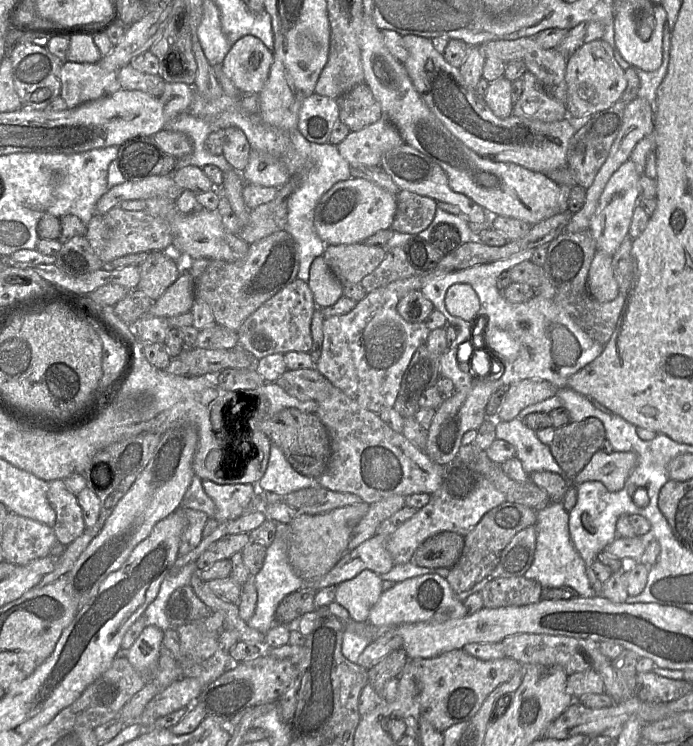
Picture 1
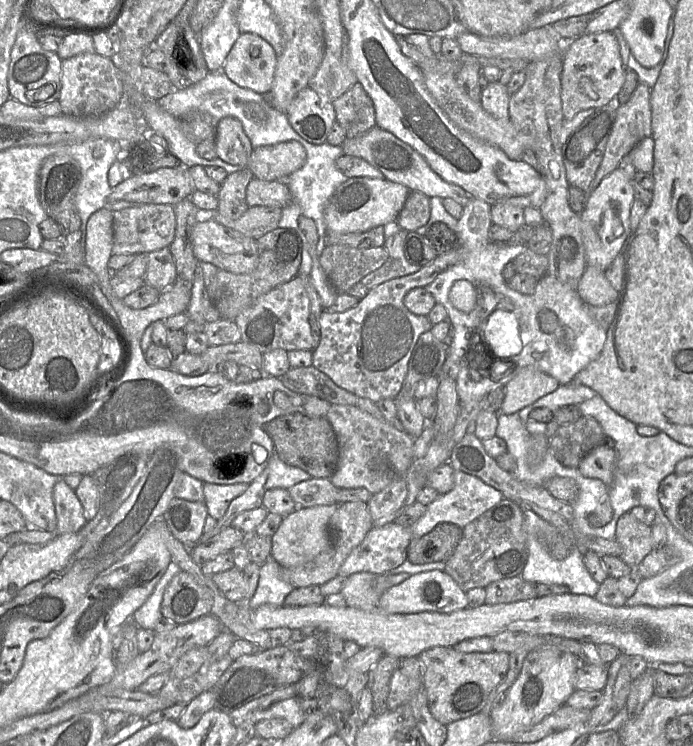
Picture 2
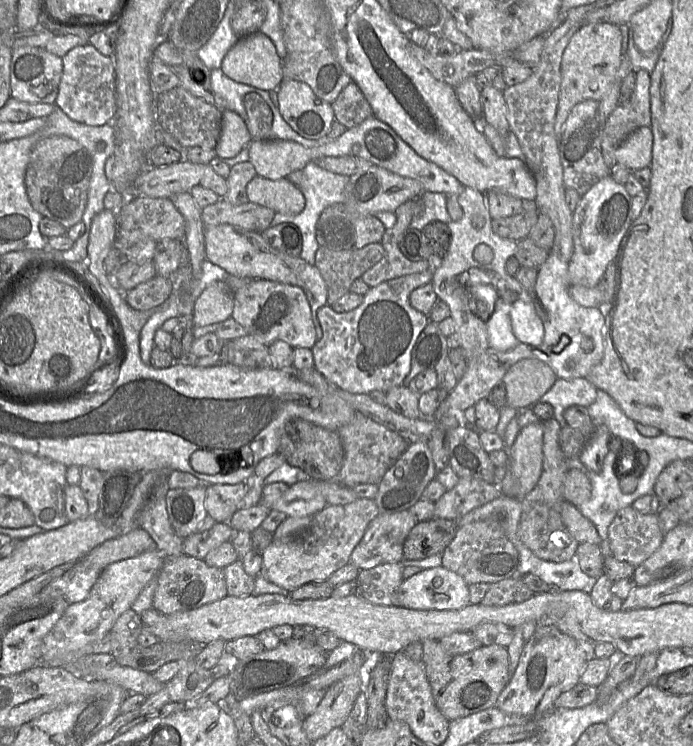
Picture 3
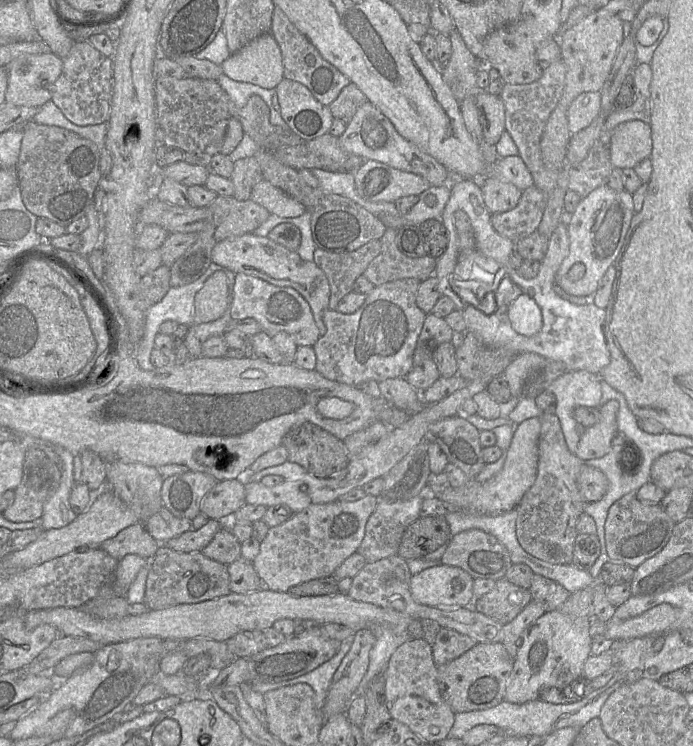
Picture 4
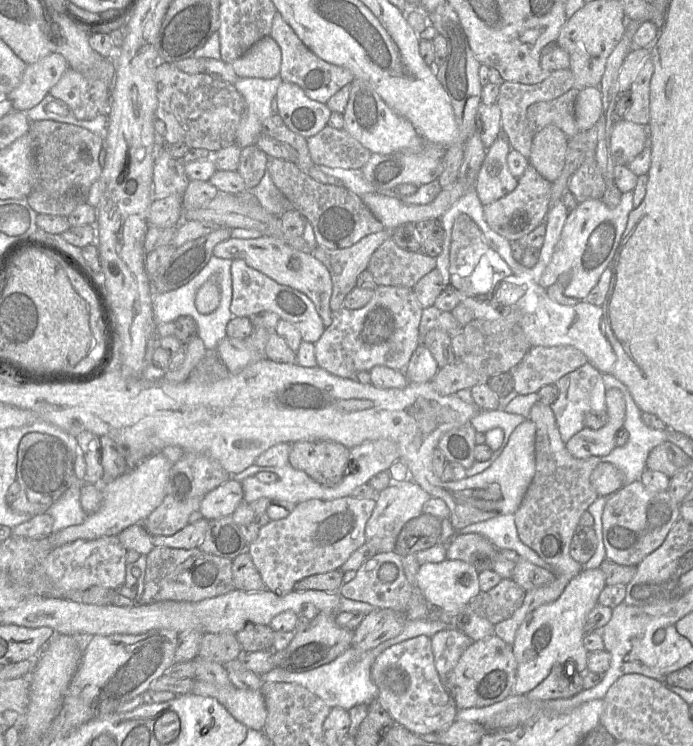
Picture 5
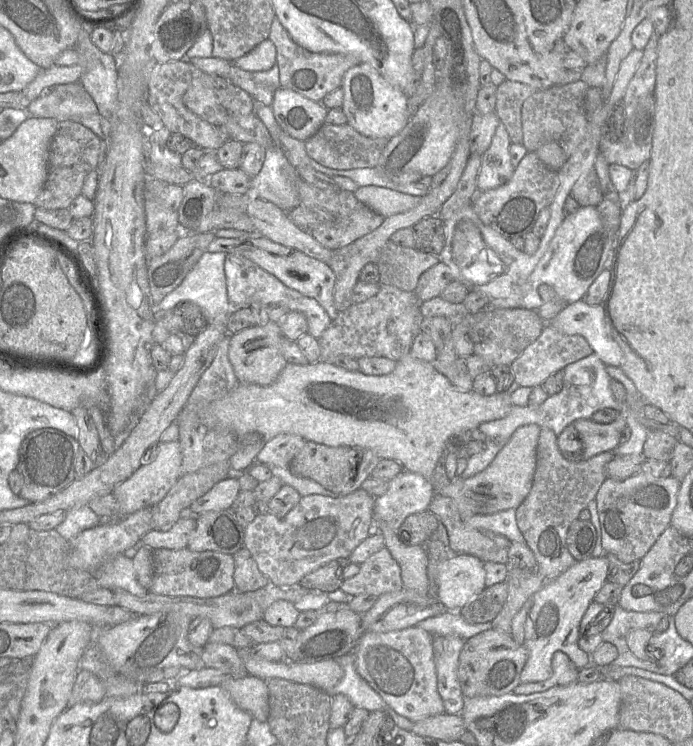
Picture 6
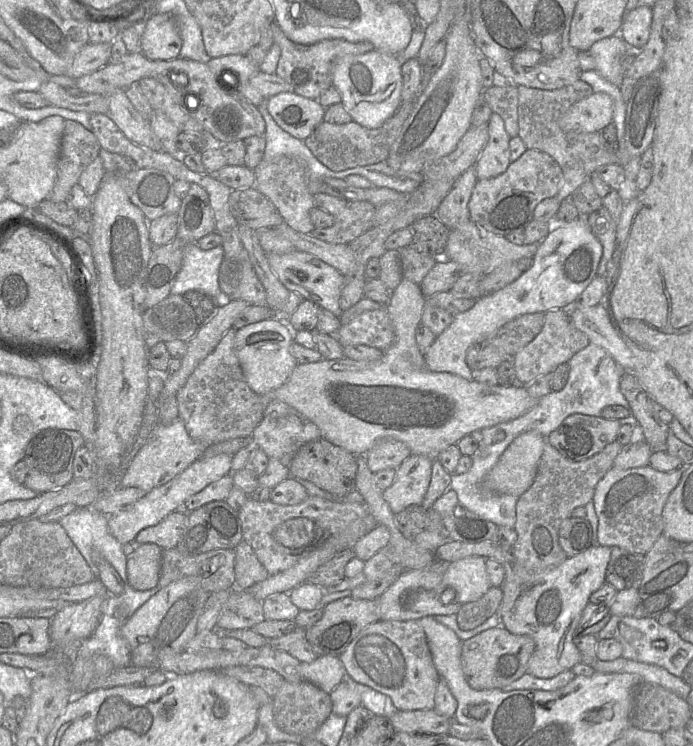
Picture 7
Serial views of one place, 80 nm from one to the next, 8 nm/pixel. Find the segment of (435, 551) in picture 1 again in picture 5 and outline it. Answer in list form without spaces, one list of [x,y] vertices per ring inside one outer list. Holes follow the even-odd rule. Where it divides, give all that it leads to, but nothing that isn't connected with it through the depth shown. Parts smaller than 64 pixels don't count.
[[[422,513],[409,520],[398,534],[395,552],[400,556],[416,554],[440,543],[441,519]]]

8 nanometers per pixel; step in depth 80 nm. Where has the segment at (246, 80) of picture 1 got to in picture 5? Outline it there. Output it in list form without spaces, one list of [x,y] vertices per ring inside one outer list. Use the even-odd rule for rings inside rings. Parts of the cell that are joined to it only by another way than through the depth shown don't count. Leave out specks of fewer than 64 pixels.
[[[266,36],[231,65],[238,78],[271,79],[280,75],[281,61],[279,45],[271,36]]]

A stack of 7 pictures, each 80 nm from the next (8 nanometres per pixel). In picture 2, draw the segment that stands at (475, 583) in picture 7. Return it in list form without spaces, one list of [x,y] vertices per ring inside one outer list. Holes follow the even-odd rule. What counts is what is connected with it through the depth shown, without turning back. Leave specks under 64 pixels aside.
[[[431,570],[410,576],[387,589],[380,597],[378,609],[387,614],[419,612],[451,613],[468,607],[467,593],[445,571]]]

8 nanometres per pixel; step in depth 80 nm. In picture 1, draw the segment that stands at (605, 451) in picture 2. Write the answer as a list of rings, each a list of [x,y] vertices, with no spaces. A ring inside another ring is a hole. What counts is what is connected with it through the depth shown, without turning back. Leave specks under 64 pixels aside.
[[[598,450],[572,479],[562,501],[565,510],[569,512],[576,503],[577,485],[587,481],[599,481],[608,491],[618,491],[623,488],[636,464],[637,455],[634,452],[606,453]]]

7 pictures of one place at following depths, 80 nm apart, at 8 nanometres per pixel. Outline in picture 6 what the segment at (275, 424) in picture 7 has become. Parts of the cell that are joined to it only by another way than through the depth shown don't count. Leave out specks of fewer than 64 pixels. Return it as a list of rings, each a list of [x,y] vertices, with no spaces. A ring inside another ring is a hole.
[[[279,434],[269,440],[256,457],[256,462],[289,468],[295,454],[306,441],[294,434]]]

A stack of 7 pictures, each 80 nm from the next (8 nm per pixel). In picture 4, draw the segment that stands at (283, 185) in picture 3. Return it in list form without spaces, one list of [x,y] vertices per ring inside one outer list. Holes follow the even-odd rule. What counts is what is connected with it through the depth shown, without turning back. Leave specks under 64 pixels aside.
[[[265,179],[253,187],[250,199],[280,217],[294,218],[306,211],[302,203]]]

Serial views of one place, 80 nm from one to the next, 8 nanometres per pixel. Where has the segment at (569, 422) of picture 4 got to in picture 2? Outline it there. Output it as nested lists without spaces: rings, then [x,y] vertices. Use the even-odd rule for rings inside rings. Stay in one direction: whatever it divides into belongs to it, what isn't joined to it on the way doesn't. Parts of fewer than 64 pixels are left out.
[[[571,382],[566,385],[559,385],[559,387],[549,393],[533,404],[530,404],[521,409],[518,414],[520,419],[526,423],[528,416],[535,408],[548,408],[554,414],[559,408],[568,405],[578,405],[588,399],[593,398],[596,392],[588,386]]]

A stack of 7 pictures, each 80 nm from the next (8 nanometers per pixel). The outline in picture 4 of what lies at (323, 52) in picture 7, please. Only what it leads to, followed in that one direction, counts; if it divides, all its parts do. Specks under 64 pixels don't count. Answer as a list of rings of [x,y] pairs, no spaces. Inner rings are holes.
[[[277,6],[272,16],[271,35],[277,41],[282,53],[284,78],[303,84],[321,104],[329,106],[339,96],[342,89],[351,83],[347,76],[322,57],[310,40]]]

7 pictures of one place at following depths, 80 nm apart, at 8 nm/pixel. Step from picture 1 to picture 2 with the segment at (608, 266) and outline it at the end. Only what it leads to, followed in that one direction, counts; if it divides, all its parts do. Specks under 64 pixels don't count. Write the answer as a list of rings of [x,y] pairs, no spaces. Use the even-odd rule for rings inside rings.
[[[587,265],[577,292],[587,304],[603,306],[618,299],[619,291],[615,290],[605,276],[605,271],[596,266]]]

